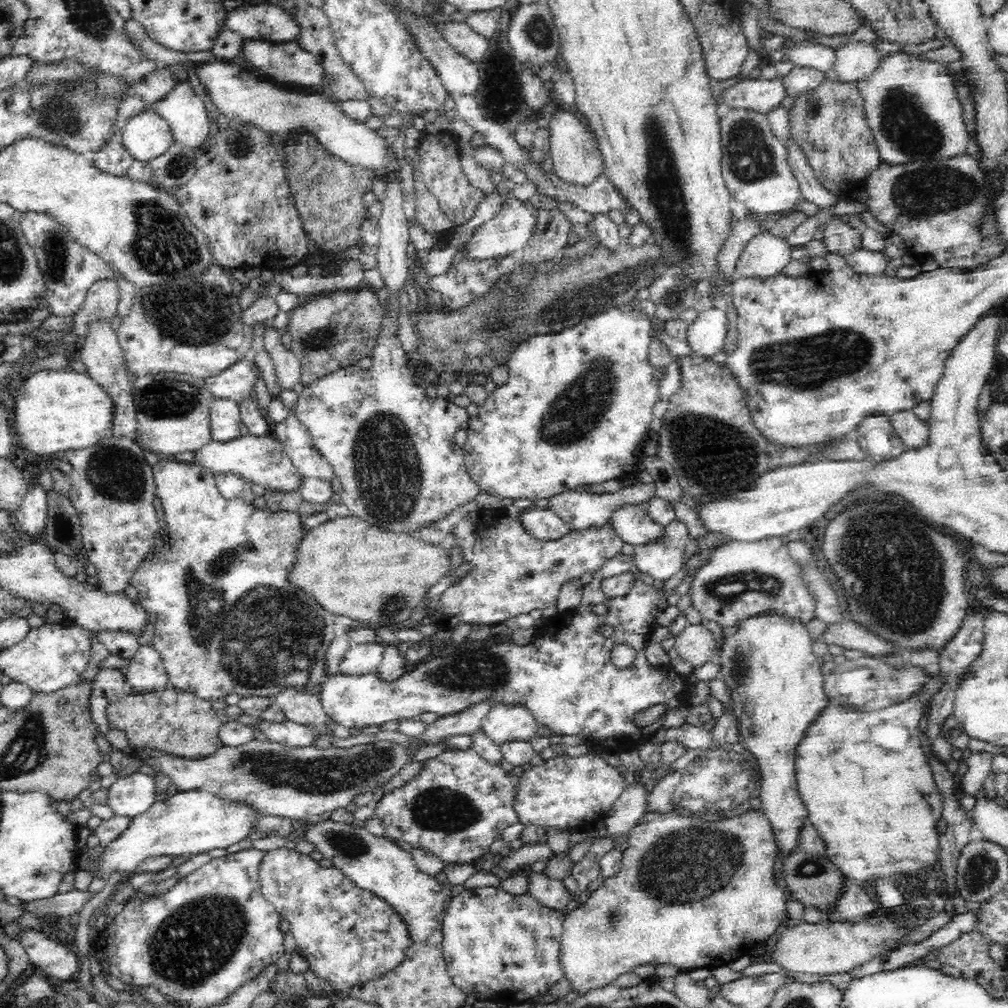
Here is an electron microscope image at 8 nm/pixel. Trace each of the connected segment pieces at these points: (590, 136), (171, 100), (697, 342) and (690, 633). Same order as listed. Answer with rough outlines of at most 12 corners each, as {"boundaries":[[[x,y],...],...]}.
{"boundaries":[[[574,110],[548,116],[553,173],[592,184],[604,174],[590,125]],[[178,81],[151,108],[174,140],[196,150],[210,136],[210,118],[188,81]],[[717,306],[688,326],[694,354],[710,358],[724,346],[726,312]],[[689,623],[675,638],[679,661],[700,667],[716,659],[716,639]]]}

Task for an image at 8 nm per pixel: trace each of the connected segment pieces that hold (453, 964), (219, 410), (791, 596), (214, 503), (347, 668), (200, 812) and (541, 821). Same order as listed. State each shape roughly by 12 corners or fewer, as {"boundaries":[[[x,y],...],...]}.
{"boundaries":[[[478,886],[452,897],[443,957],[508,1006],[566,979],[566,915]],[[212,398],[209,417],[213,441],[240,436],[239,402]],[[781,537],[716,546],[688,595],[734,635],[764,614],[817,618]],[[153,466],[130,584],[169,687],[312,693],[334,614],[288,582],[303,516]],[[382,641],[352,645],[338,674],[377,673]],[[203,790],[154,801],[91,875],[228,848],[263,815]],[[600,755],[524,767],[523,825],[604,818],[626,788]]]}

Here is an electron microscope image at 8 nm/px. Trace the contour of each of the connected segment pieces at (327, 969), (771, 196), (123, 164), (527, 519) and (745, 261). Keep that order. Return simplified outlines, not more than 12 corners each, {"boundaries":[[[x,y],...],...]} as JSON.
{"boundaries":[[[284,847],[259,883],[335,992],[405,958],[398,913]],[[766,114],[721,117],[721,170],[755,214],[795,211],[801,184]],[[109,142],[91,157],[101,172],[125,177],[135,159]],[[532,506],[519,518],[540,540],[575,531],[550,508]],[[768,230],[744,246],[737,278],[782,274],[791,261],[786,241]]]}

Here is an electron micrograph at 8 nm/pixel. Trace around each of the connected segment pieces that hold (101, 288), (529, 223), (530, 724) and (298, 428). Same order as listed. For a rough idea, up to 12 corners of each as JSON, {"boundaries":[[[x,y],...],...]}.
{"boundaries":[[[116,278],[94,281],[74,315],[80,338],[90,321],[112,321],[119,304]],[[510,198],[478,226],[465,260],[496,260],[523,249],[536,226],[522,200]],[[500,704],[480,732],[497,746],[529,741],[539,725],[523,707]],[[299,418],[275,423],[298,472],[332,482],[335,472],[314,445]]]}

